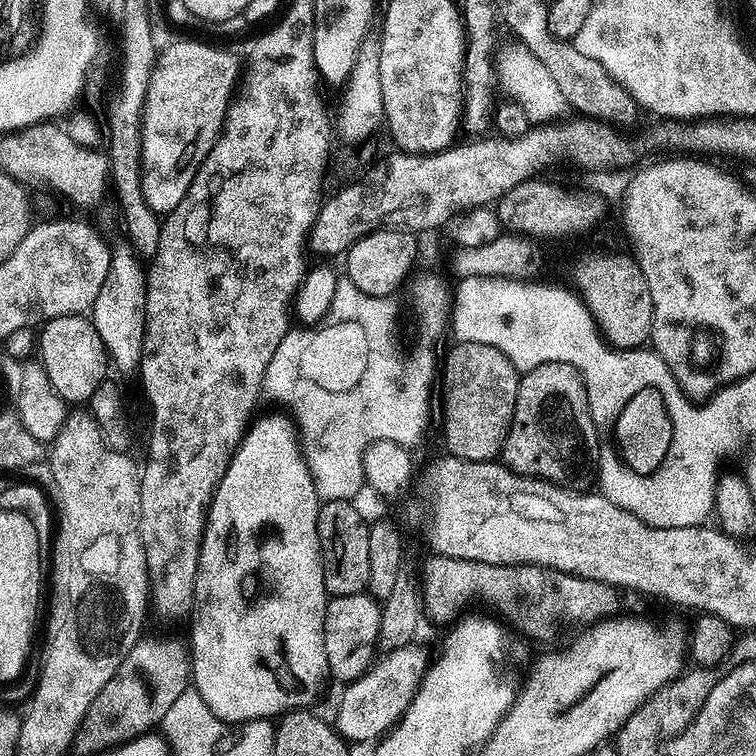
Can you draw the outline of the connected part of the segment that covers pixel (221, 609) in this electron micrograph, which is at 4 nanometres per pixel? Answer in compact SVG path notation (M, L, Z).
M266 416L260 421L257 419L245 431L239 447L232 453L232 461L228 463L226 474L220 480L220 485L212 496L212 504L208 507L208 519L204 522L204 537L198 554L196 599L194 615L191 617L193 620L192 644L190 643L190 680L194 685L194 691L202 698L202 702L206 702L206 706L210 706L212 713L219 720L225 720L233 726L243 726L253 720L267 720L293 710L307 709L315 702L316 695L319 694L320 687L324 684L324 676L329 675L326 646L324 645L324 619L326 618L326 606L330 599L330 588L328 592L327 586L324 585L326 573L320 554L318 526L316 525L322 500L316 495L315 483L308 469L298 463L300 444L298 443L297 425L288 416L287 418Z

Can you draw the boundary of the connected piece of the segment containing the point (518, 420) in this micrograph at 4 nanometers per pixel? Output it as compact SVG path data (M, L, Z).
M546 362L534 370L523 373L518 386L518 398L514 406L514 418L506 434L502 460L519 476L547 480L559 488L587 493L597 483L602 467L600 461L600 436L598 426L590 414L588 395L580 371L566 362Z

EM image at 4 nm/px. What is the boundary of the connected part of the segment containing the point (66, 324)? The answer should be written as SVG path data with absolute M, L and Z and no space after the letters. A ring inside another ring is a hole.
M84 314L59 316L47 321L38 332L38 359L44 365L52 389L59 394L61 400L72 406L88 402L95 388L106 380L109 375L107 372L110 371L109 356L102 338L91 319Z

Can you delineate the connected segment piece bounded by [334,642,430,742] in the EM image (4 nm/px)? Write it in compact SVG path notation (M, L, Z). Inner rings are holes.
M411 642L400 647L387 651L382 660L377 659L371 668L369 668L359 679L351 681L340 700L338 706L338 714L334 724L337 732L340 733L347 741L353 742L371 742L377 741L382 735L385 735L404 715L414 694L420 688L420 683L424 679L430 665L430 657L428 658L428 650L426 647L418 644L419 642Z

